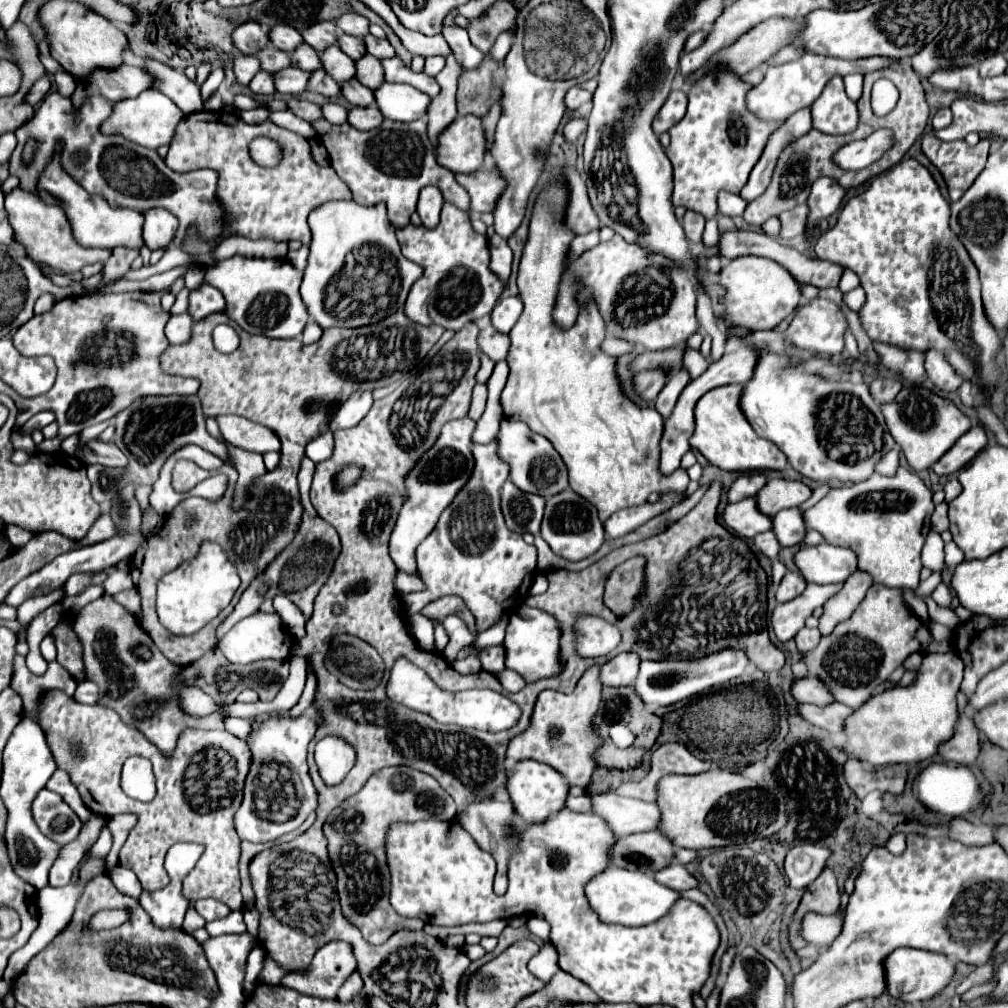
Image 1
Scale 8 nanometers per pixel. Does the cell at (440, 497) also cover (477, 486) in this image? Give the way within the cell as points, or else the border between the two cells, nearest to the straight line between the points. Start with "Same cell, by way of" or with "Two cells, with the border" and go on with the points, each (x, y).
Two cells, with the border (436, 525), (440, 520), (441, 514), (452, 503), (453, 498), (456, 498), (456, 495), (468, 483), (473, 473), (473, 466), (475, 466), (474, 459)

